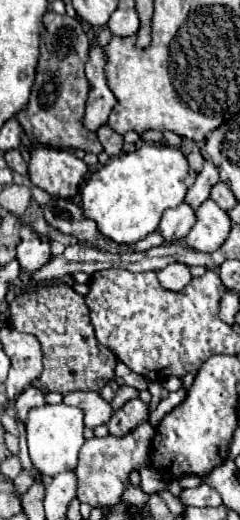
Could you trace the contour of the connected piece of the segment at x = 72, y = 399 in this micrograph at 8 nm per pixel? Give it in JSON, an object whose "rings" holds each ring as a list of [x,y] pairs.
{"rings":[[[74,391],[64,395],[64,403],[78,407],[84,411],[84,425],[94,429],[98,425],[106,425],[112,417],[112,407],[106,403],[100,393],[94,391]]]}

